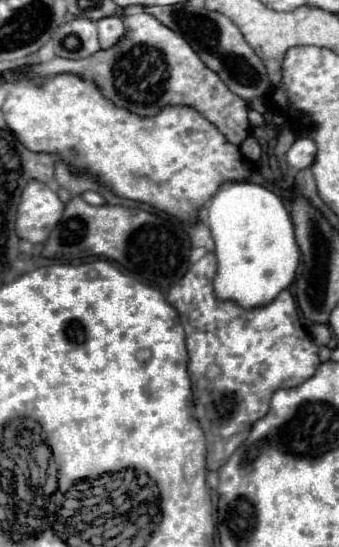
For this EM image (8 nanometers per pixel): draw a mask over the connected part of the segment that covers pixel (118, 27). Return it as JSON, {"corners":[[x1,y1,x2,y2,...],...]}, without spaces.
{"corners":[[104,17,96,25,98,25,100,49,110,49,124,35,124,23,120,17]]}

